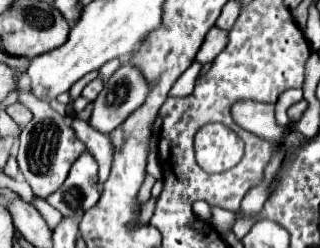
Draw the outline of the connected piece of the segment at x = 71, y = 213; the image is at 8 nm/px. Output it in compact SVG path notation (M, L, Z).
M83 153L71 167L69 171L69 177L65 179L65 183L55 191L51 193L47 199L45 199L51 207L55 207L57 211L63 213L63 217L73 217L73 219L81 219L83 213L87 209L91 209L97 201L99 201L99 189L97 189L97 161L93 159L91 153Z

